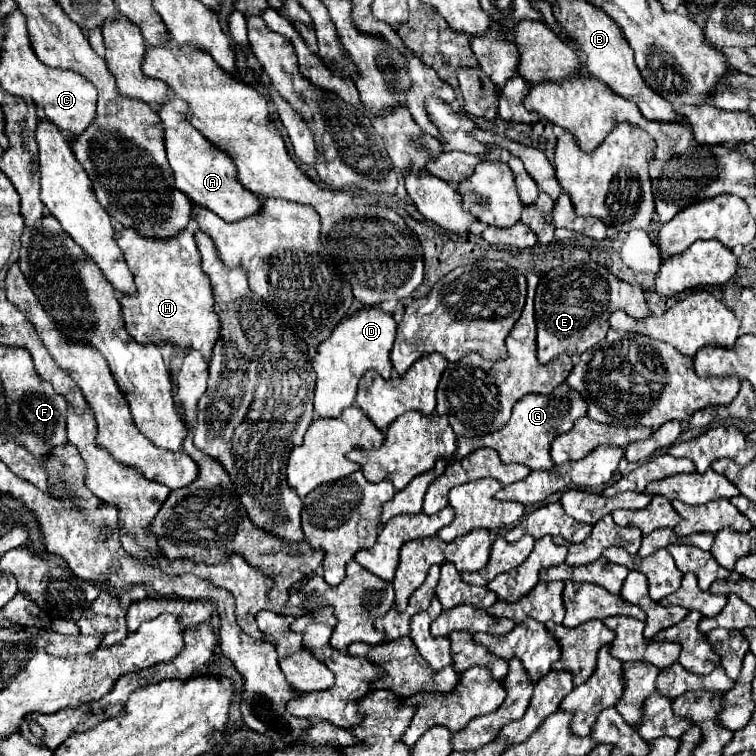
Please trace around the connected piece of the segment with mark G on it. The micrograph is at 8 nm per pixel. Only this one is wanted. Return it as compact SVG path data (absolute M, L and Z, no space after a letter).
M561 384L559 388L555 388L549 396L527 394L515 404L511 422L507 422L507 426L503 426L503 430L497 430L495 434L487 434L487 436L475 436L475 438L461 436L455 456L461 460L467 454L471 454L473 450L489 446L499 452L499 458L505 464L519 462L519 464L529 466L531 470L551 470L553 460L551 460L549 450L551 450L553 438L559 434L567 434L573 428L575 420L585 414L587 414L587 402L581 398L581 394L577 390L569 388L567 384Z

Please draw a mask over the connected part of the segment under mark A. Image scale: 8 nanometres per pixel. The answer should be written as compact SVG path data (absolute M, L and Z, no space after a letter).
M171 94L167 106L157 110L165 128L167 160L175 174L175 186L185 192L195 204L215 212L225 222L235 222L259 214L261 200L253 192L245 190L243 184L239 184L237 166L231 156L221 148L215 148L215 144L211 144L203 134L199 134L199 130L195 130L195 126L189 122L187 108L187 102L183 102L177 94Z

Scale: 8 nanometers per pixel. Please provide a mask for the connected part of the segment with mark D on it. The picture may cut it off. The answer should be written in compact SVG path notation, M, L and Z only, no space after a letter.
M365 306L345 318L327 342L317 348L317 356L313 360L313 368L317 372L315 386L315 410L321 418L337 418L345 408L353 406L355 392L363 372L373 368L383 378L391 376L391 348L397 334L397 322L389 312L383 312L375 306Z

